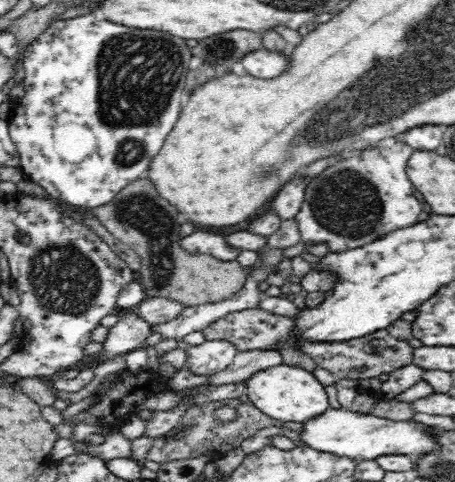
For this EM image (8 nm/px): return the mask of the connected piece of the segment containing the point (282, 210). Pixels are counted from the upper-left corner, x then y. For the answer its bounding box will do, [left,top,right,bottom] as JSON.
[269,175,305,222]

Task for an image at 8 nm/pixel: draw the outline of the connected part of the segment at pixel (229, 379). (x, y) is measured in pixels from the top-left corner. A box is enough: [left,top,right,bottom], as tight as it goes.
[209,350,282,384]

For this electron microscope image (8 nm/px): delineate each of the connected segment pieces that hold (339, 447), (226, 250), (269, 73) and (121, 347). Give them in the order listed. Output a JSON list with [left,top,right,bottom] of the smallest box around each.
[[298,407,438,460],[180,232,240,261],[239,48,287,79],[81,314,154,369]]

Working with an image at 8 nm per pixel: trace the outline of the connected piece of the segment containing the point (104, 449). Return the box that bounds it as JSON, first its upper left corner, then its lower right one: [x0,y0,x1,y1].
[73,430,132,462]

